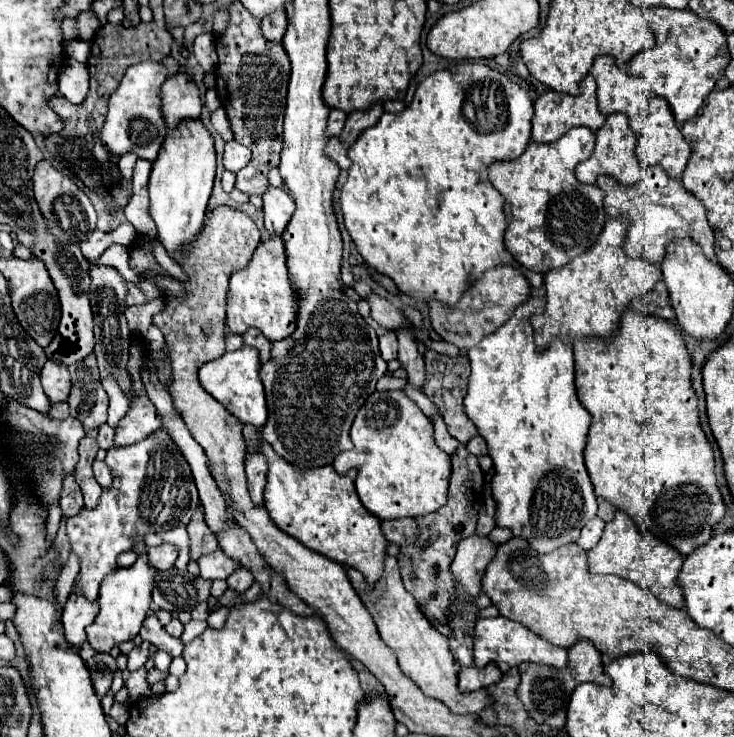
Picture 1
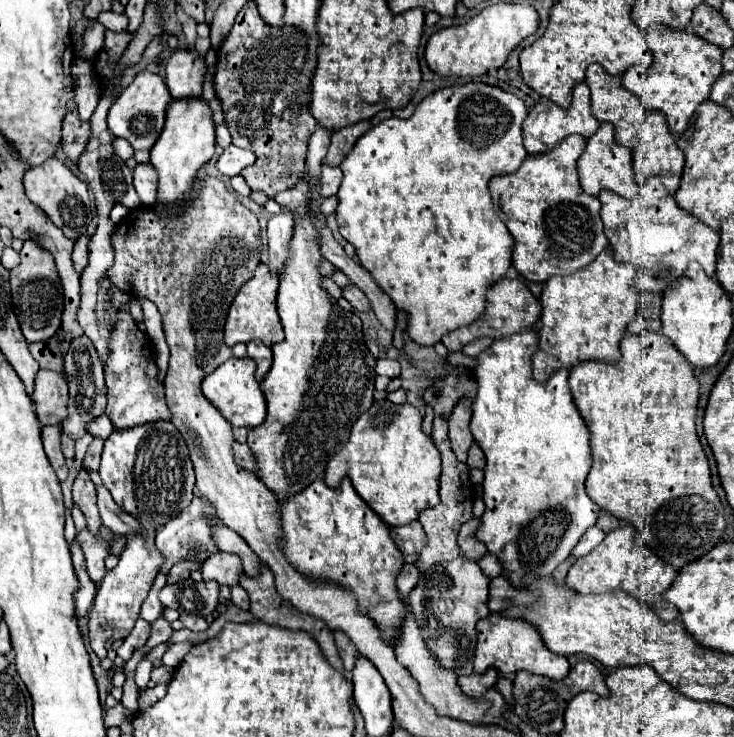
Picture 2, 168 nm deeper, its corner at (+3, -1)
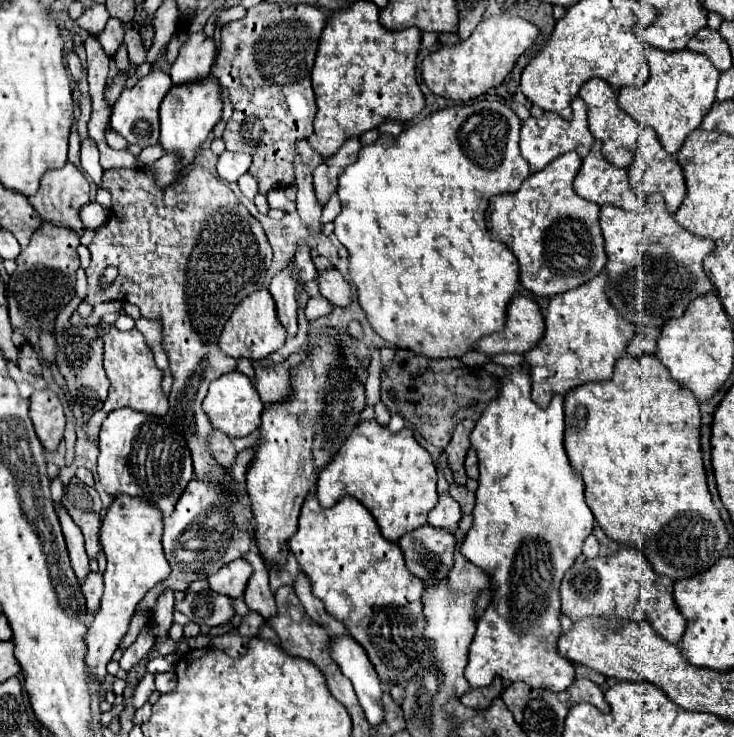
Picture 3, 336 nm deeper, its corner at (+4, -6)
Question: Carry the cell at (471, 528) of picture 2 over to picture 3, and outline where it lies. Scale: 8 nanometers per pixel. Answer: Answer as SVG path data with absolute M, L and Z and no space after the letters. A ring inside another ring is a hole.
M458 535L456 549L454 549L454 567L448 575L450 587L454 591L482 591L482 589L490 587L490 579L480 567L476 567L468 559L464 559L464 555L460 553L462 541L464 541L464 535Z

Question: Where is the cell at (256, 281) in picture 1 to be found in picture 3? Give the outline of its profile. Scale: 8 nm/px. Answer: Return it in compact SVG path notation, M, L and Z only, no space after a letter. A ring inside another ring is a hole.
M258 289L252 295L248 295L246 299L242 299L242 303L234 309L234 313L230 315L228 323L224 325L224 331L218 339L220 349L238 359L238 357L246 357L246 359L264 359L270 353L278 351L286 341L286 329L282 327L282 323L278 321L278 313L276 313L276 303L272 299L272 295L268 293L268 289Z

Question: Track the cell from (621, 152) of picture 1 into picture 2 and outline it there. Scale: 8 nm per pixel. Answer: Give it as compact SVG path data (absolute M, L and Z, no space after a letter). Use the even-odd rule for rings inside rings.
M603 122L599 126L597 134L593 134L587 140L587 148L585 148L583 156L577 160L579 182L581 182L581 188L591 196L599 196L601 190L611 190L611 192L631 200L639 194L641 186L635 182L635 174L633 174L633 166L631 166L631 150L625 146L619 146L615 142L613 132L615 132L613 126L609 122Z

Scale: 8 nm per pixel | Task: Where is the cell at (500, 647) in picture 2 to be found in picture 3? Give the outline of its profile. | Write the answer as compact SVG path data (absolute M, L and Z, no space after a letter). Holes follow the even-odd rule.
M522 363L520 367L508 367L506 375L500 379L498 397L488 403L486 411L482 413L482 417L478 419L478 423L476 423L472 435L470 435L470 441L472 441L472 447L476 449L476 453L478 453L478 459L480 459L480 479L478 479L478 491L476 491L476 507L472 511L474 523L472 523L470 531L466 533L466 539L464 539L462 547L460 547L460 553L466 559L470 559L474 565L478 565L480 569L484 569L488 573L494 597L492 597L492 603L488 605L488 609L482 613L482 617L478 621L478 629L476 629L474 641L470 645L470 661L466 665L466 679L470 681L472 687L486 687L486 685L492 683L494 675L500 675L506 681L524 681L530 687L542 687L542 689L550 689L550 691L564 691L574 681L574 669L572 669L572 663L568 659L560 657L558 651L556 651L556 641L558 641L558 637L562 633L560 621L558 621L558 615L560 615L558 587L560 587L560 581L562 581L564 573L572 567L574 559L582 553L584 539L594 529L594 513L590 511L590 507L584 501L584 481L574 471L574 467L572 467L572 463L570 463L570 459L566 455L566 447L564 447L564 397L562 395L554 395L546 409L538 407L530 399L530 365Z

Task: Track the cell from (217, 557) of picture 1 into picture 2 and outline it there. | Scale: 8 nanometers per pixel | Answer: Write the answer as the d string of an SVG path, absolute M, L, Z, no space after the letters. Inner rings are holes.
M219 552L219 554L213 554L203 564L201 572L203 572L203 580L215 580L225 586L237 586L239 576L243 572L243 564L241 564L241 558L237 558L235 554Z

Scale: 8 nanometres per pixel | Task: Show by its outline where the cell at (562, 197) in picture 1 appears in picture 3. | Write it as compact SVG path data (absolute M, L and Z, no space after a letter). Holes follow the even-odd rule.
M564 153L548 167L532 173L518 193L502 193L490 199L490 227L520 263L520 283L534 295L552 297L596 277L608 257L600 231L600 207L578 197L572 181L580 169L578 153Z

